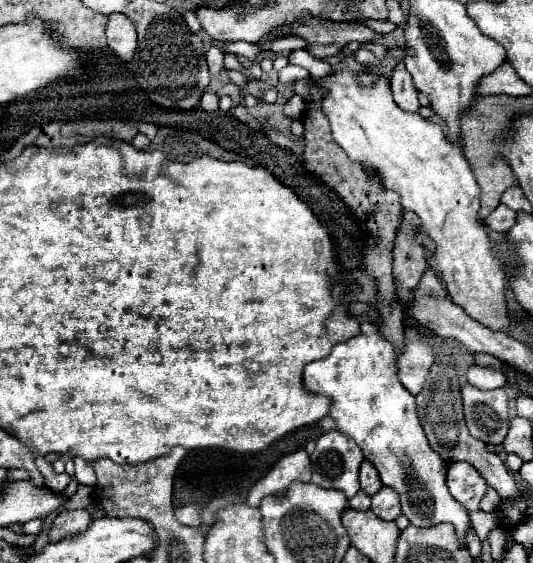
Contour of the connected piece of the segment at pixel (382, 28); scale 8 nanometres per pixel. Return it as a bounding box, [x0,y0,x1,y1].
[361,20,395,34]

